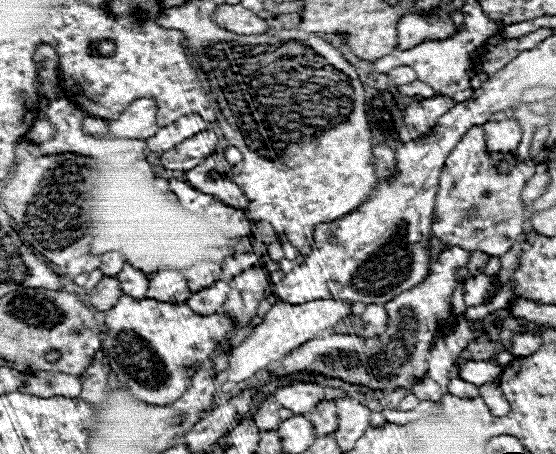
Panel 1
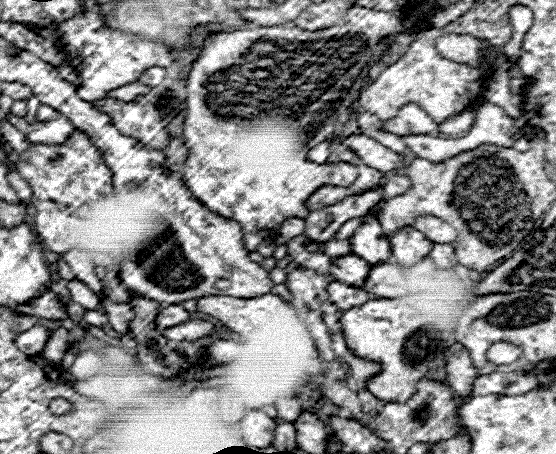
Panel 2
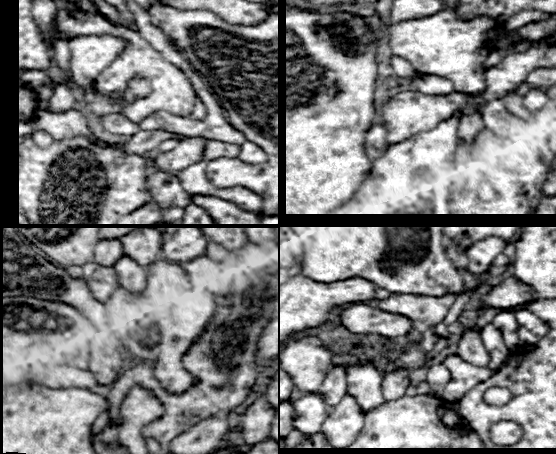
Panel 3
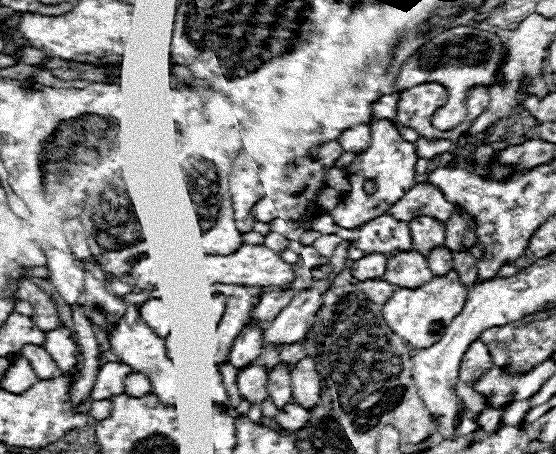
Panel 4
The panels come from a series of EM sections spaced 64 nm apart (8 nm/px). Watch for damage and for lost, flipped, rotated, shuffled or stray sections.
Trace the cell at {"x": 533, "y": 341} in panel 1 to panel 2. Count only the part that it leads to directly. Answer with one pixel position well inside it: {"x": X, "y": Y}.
{"x": 33, "y": 341}

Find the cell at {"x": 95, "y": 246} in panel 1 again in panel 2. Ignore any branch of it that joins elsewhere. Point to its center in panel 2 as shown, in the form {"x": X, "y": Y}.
{"x": 436, "y": 231}

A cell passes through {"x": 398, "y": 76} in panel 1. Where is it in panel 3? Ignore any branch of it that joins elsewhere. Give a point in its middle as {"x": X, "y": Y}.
{"x": 405, "y": 69}

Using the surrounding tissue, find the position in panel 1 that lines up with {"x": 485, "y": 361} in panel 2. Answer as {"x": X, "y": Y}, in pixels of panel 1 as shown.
{"x": 70, "y": 361}

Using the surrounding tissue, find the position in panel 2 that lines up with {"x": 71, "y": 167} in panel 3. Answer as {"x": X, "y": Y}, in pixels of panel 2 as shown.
{"x": 495, "y": 167}

